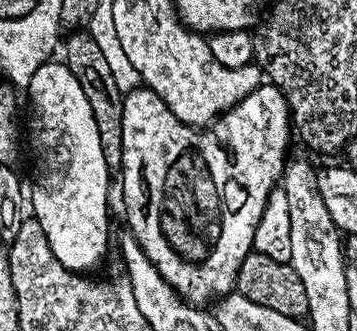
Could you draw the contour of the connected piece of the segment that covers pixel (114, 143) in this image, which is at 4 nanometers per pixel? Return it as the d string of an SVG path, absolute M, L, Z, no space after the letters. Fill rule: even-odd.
M90 32L68 34L71 35L63 46L61 61L67 65L69 72L73 72L73 76L77 76L77 80L81 80L85 100L89 100L89 108L93 111L93 121L97 123L97 136L101 136L101 152L105 156L105 164L112 172L122 171L121 116L123 115L124 91L117 88L117 80L113 80L113 71L105 60L105 52L101 52L101 44L93 40Z

